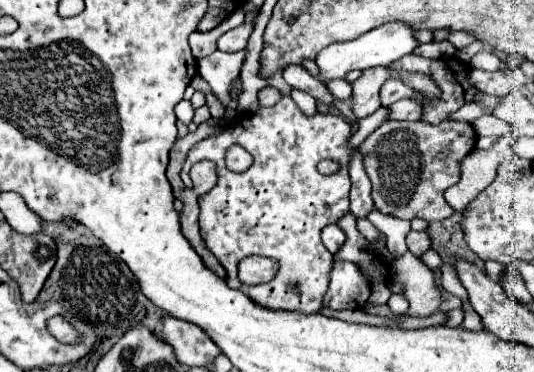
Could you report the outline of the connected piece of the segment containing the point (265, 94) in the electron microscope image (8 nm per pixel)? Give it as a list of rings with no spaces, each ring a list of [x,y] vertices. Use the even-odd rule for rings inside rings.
[[[266,86],[266,88],[262,88],[262,90],[260,90],[258,98],[260,98],[260,106],[274,106],[274,104],[282,98],[282,94],[280,94],[276,88]]]

